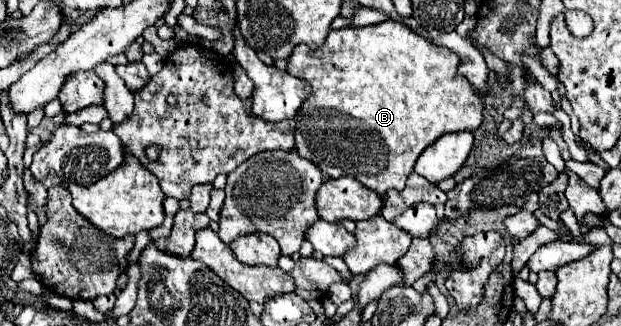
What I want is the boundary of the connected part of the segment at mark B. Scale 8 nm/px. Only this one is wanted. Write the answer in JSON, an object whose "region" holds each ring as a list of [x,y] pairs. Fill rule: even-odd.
{"region":[[[396,20],[368,28],[330,30],[318,50],[310,50],[304,44],[296,46],[288,58],[288,72],[312,86],[312,94],[296,114],[296,152],[318,164],[322,174],[350,174],[380,196],[390,188],[402,190],[426,146],[448,132],[474,132],[484,122],[484,100],[458,72],[458,66],[458,54],[432,44]]]}

